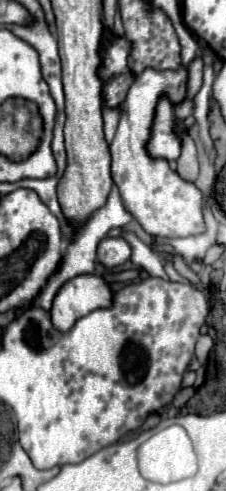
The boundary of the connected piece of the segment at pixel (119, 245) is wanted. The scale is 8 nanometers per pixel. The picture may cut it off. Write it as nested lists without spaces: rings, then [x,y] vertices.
[[[103,238],[97,248],[97,260],[105,268],[121,266],[125,260],[129,260],[131,248],[123,238]]]

